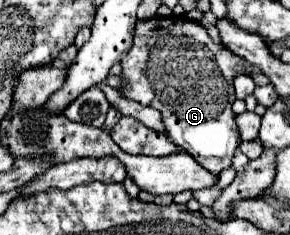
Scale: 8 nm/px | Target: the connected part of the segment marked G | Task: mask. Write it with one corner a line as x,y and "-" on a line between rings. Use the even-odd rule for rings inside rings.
152,18
152,20
138,20
136,32
134,32
134,46
124,56
122,64
122,92
144,106
152,106
160,110
166,132
170,140
192,154
200,166
204,166
208,172
220,174
224,168
232,164
232,154
238,148
238,128
234,124
232,114
232,102
234,102
234,76
246,74
252,76
252,68
246,60
240,60
240,56
234,56
224,46
216,44
208,30
192,20
186,18

